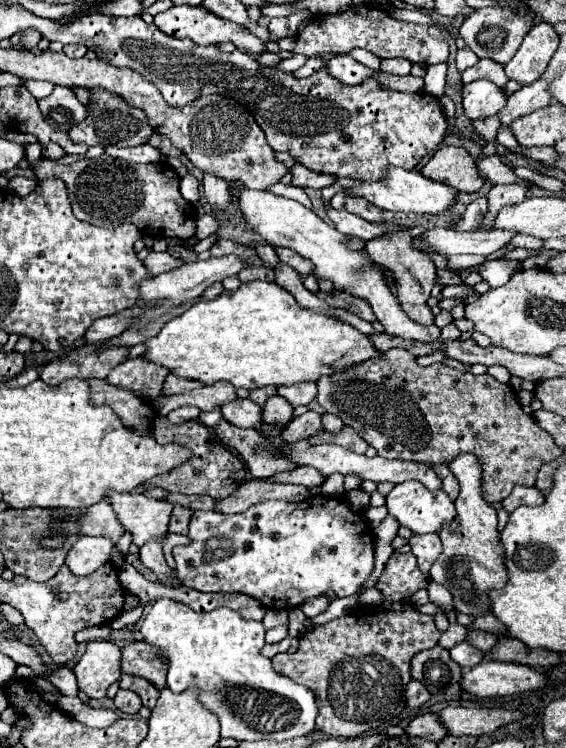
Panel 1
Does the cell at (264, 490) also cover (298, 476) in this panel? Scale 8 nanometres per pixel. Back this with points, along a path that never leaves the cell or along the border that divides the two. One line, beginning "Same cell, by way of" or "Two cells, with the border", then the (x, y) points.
Two cells, with the border (267, 479), (268, 481), (274, 483), (298, 484), (301, 486), (305, 486), (305, 488), (309, 489)

